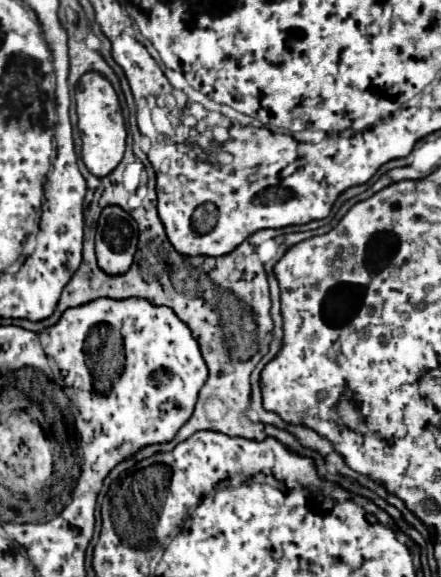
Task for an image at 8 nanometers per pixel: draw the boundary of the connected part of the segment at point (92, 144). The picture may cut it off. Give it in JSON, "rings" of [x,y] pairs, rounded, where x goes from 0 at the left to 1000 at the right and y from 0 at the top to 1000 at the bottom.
{"rings":[[[197,127],[179,140],[170,172],[175,172],[179,227],[184,227],[184,241],[188,241],[184,276],[215,307],[243,307],[274,282],[286,256],[288,229],[265,161],[234,130]]]}

